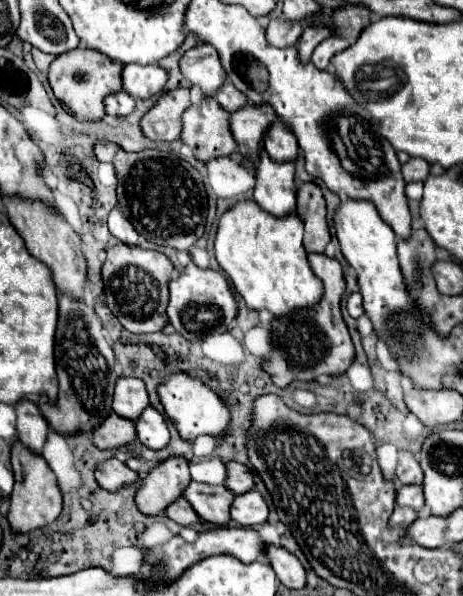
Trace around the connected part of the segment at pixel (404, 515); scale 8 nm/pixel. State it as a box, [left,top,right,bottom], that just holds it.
[389,506,417,528]

